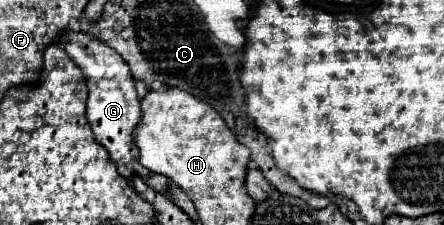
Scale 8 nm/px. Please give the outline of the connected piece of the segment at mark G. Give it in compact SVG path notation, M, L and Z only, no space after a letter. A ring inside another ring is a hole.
M67 30L65 34L59 36L57 46L63 46L69 58L73 58L73 62L85 74L87 90L89 90L85 116L93 128L95 140L107 148L109 158L117 164L121 176L131 178L133 174L137 174L143 178L147 186L157 188L157 192L165 192L165 186L169 186L169 180L139 164L139 150L133 142L133 126L137 126L137 122L141 120L141 110L139 110L139 96L135 92L133 76L129 74L129 66L121 62L121 56L115 54L115 50L111 50L105 42L97 40L95 36L87 32Z

